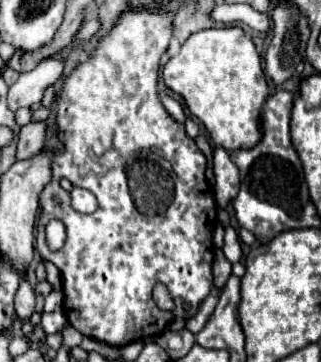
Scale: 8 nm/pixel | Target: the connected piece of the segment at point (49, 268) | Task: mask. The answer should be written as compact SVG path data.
M43 259L43 265L45 265L45 271L47 271L47 281L49 281L53 287L61 287L59 269L57 269L51 261L45 261L45 259Z

